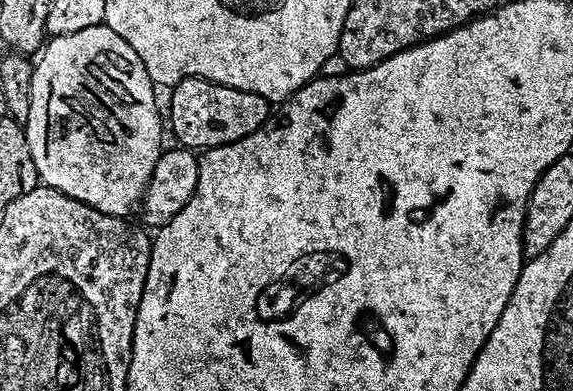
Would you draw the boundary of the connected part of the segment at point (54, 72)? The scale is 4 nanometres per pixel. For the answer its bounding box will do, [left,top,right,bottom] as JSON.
[25,24,165,217]

